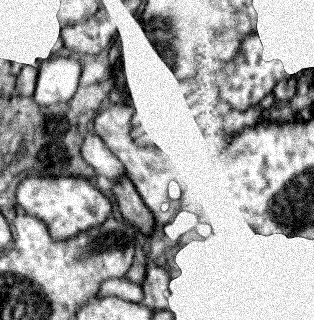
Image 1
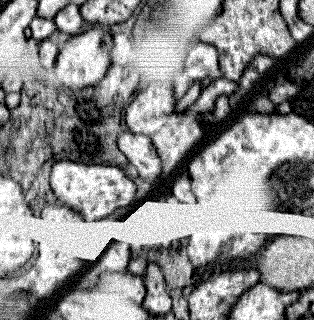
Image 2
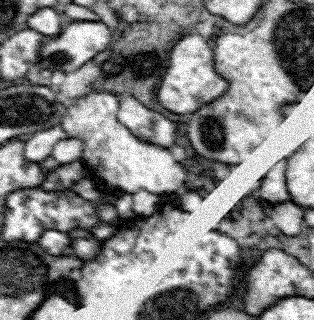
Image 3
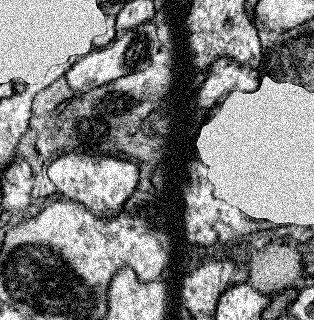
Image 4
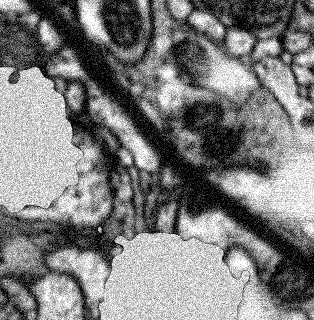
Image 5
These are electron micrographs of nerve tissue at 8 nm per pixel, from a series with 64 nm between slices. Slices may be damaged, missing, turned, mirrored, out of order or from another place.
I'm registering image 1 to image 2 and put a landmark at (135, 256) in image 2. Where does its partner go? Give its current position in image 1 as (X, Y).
(139, 262)

